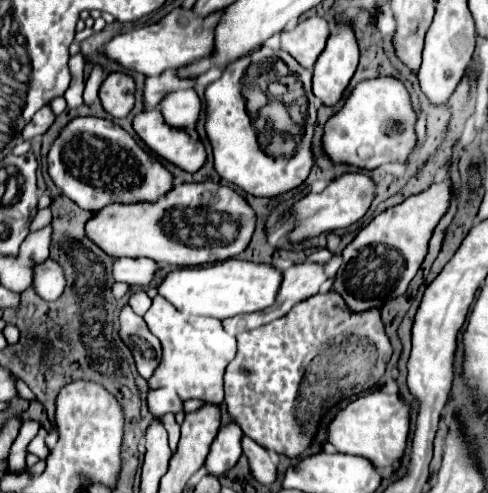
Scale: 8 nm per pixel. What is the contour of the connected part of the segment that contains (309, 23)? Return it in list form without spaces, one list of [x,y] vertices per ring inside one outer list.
[[[308,18],[304,22],[300,22],[294,30],[284,32],[282,34],[282,48],[296,58],[296,62],[300,66],[304,66],[306,70],[312,70],[318,56],[322,54],[326,40],[330,36],[330,28],[328,22],[324,18]]]

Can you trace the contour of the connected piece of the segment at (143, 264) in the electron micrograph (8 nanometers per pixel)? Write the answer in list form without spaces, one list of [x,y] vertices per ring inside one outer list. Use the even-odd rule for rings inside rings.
[[[116,258],[112,276],[116,282],[126,282],[130,286],[148,286],[154,282],[160,264],[150,258]]]

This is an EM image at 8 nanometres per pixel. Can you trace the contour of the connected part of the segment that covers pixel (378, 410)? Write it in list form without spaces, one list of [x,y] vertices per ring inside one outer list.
[[[372,392],[362,396],[338,412],[328,428],[328,442],[338,448],[342,454],[364,456],[376,466],[392,466],[402,460],[410,432],[410,404],[394,394]]]

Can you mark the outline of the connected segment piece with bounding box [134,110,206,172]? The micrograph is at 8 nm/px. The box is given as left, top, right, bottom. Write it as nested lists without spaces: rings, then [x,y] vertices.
[[[146,110],[134,118],[134,130],[146,146],[186,172],[198,172],[206,162],[206,148],[196,130],[168,128],[160,110]]]

